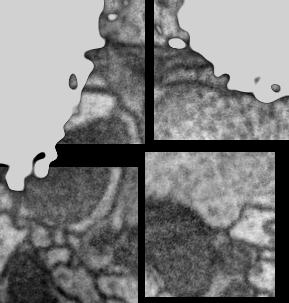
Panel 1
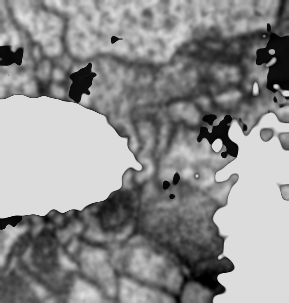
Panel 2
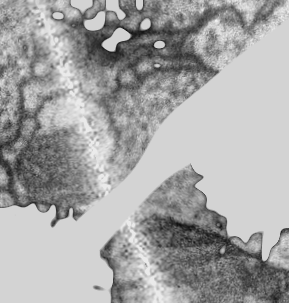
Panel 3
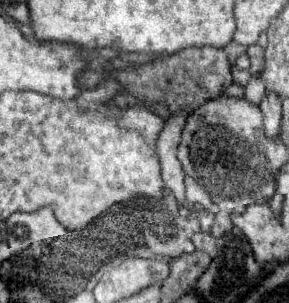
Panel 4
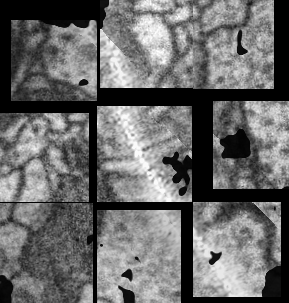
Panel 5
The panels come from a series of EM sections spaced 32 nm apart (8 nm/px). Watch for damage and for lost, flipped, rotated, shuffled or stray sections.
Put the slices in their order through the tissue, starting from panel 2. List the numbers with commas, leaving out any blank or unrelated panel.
2, 4, 5, 1, 3

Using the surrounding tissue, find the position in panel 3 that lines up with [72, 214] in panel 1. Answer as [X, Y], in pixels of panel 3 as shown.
[78, 195]

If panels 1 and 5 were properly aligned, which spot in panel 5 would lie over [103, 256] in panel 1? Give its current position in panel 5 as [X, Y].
[62, 161]

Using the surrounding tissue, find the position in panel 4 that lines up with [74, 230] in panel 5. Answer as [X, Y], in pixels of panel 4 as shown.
[82, 247]

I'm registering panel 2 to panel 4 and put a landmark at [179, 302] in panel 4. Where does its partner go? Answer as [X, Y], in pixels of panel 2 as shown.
[98, 289]

